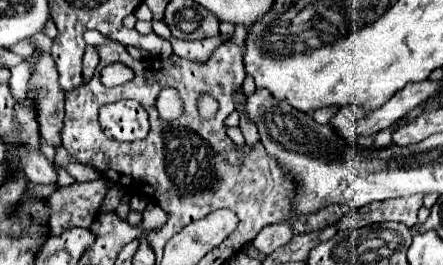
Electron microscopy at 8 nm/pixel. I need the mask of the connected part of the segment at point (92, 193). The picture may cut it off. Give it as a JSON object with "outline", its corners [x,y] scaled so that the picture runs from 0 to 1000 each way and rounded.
{"outline":[[[226,672],[212,687],[163,694],[153,709],[131,709],[108,740],[113,785],[113,868],[117,883],[140,883],[163,853],[203,853],[239,740],[244,694]]]}

